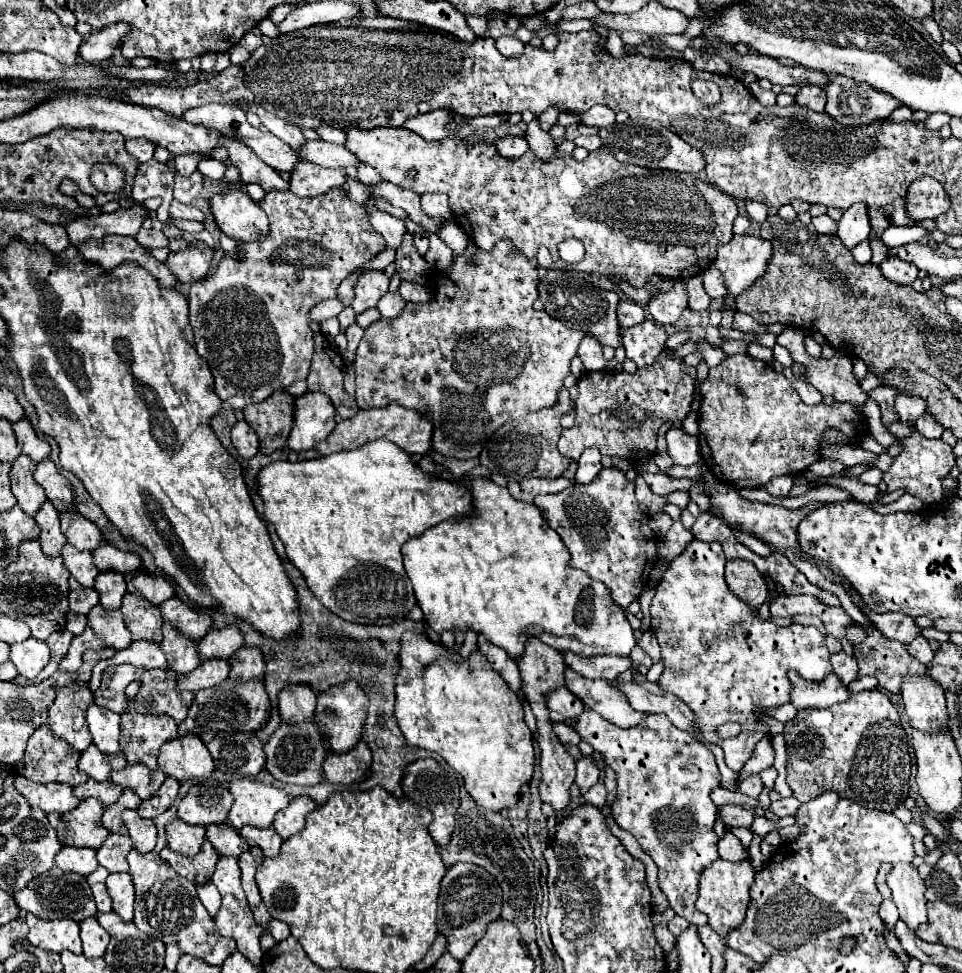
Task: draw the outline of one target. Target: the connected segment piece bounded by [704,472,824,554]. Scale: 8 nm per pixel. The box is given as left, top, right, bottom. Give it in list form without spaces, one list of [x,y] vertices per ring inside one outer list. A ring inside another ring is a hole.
[[[708,472],[704,476],[704,482],[708,486],[708,496],[712,500],[712,504],[716,504],[716,508],[720,508],[720,518],[732,526],[732,524],[740,524],[740,528],[744,528],[746,534],[754,534],[758,538],[762,538],[768,546],[772,546],[774,550],[778,552],[800,552],[800,544],[796,540],[796,526],[800,524],[800,520],[804,516],[808,516],[808,512],[812,512],[814,508],[820,508],[824,502],[808,502],[806,506],[798,508],[798,510],[788,510],[788,508],[782,508],[782,506],[774,506],[774,504],[762,504],[762,502],[750,502],[750,500],[742,500],[738,496],[738,490],[732,488],[732,486],[726,486],[726,484],[720,484],[712,472]]]

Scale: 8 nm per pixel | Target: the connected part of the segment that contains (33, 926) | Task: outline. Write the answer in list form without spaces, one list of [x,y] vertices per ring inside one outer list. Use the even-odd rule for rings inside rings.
[[[32,914],[26,916],[26,924],[30,928],[28,942],[36,948],[48,950],[48,952],[62,952],[70,950],[74,954],[82,952],[80,942],[80,928],[74,920],[40,920]]]

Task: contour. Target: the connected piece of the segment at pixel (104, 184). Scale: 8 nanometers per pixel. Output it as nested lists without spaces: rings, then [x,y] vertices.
[[[103,162],[96,164],[90,174],[90,181],[98,192],[120,192],[124,187],[124,174],[116,165]]]

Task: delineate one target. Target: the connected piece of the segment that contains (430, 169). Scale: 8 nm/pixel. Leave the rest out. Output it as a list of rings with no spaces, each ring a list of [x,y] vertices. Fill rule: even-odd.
[[[344,128],[344,132],[346,148],[376,168],[384,180],[400,188],[410,188],[416,194],[448,194],[454,222],[460,224],[468,238],[484,252],[492,252],[494,242],[502,238],[512,240],[526,258],[536,258],[538,248],[548,246],[552,260],[560,270],[578,270],[596,278],[620,278],[634,288],[642,288],[652,274],[670,280],[698,276],[714,262],[716,248],[734,236],[732,224],[738,216],[738,206],[730,196],[724,196],[724,192],[692,174],[624,164],[604,146],[590,152],[584,160],[558,152],[554,152],[550,160],[542,160],[532,150],[520,158],[508,160],[488,142],[466,142],[460,138],[428,142],[406,128]],[[410,170],[416,170],[416,180],[406,178],[406,172]],[[566,238],[580,238],[584,242],[586,256],[582,262],[566,264],[560,260],[556,246]]]

